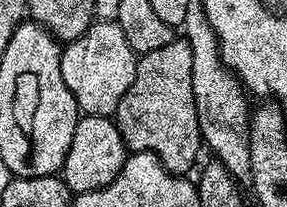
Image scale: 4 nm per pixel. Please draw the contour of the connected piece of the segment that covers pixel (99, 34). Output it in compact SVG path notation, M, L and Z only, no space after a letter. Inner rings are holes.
M95 20L75 41L67 41L62 51L62 75L64 84L72 92L79 111L83 115L95 114L101 118L111 117L118 111L124 92L136 76L138 58L120 32L117 21ZM76 48L80 56L76 62Z

